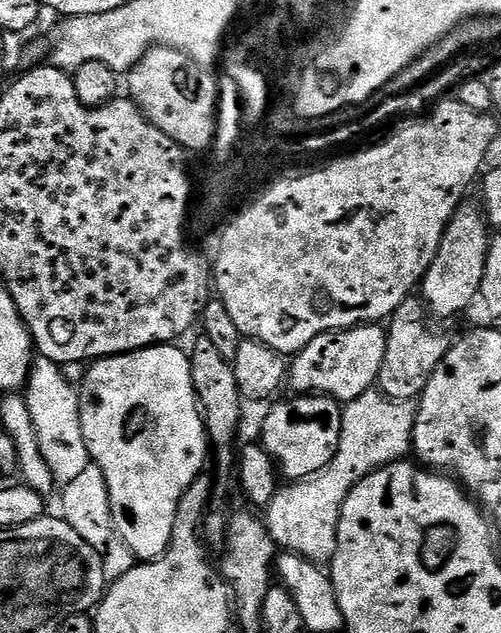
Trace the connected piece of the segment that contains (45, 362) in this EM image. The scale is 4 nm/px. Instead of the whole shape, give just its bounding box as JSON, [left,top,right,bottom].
[24,356,90,486]

